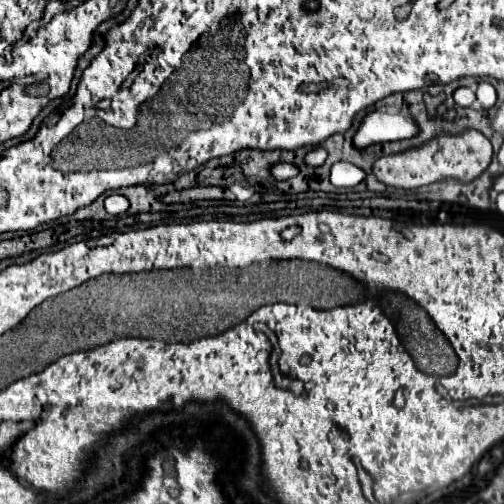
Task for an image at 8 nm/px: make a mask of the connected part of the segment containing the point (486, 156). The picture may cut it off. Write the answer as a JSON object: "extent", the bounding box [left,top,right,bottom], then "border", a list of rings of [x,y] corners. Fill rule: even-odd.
{"extent":[372,130,492,190],"border":[[[466,130],[460,136],[438,136],[424,144],[422,148],[406,150],[402,154],[392,154],[392,156],[382,156],[374,162],[372,174],[394,188],[410,190],[410,188],[420,188],[426,184],[434,184],[440,180],[456,180],[456,182],[472,182],[476,180],[490,164],[492,160],[492,144],[490,140],[478,132],[478,130]]]}

